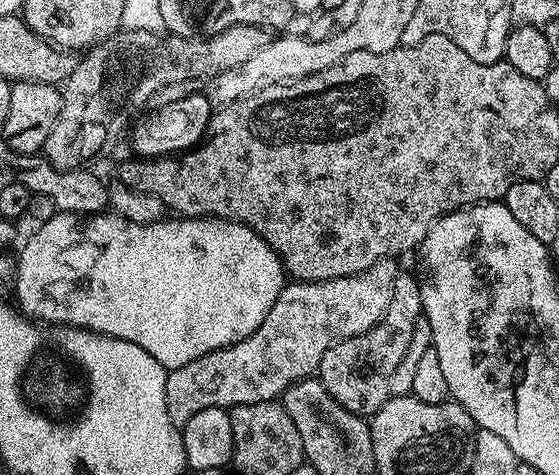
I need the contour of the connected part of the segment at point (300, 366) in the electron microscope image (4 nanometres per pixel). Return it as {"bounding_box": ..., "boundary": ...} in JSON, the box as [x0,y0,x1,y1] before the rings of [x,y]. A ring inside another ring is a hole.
{"bounding_box":[166,258,400,428],"boundary":[[[381,258],[364,273],[354,274],[351,278],[333,278],[327,282],[294,280],[283,286],[280,296],[276,296],[276,304],[272,304],[268,316],[264,316],[264,324],[260,324],[252,336],[233,346],[208,352],[192,360],[192,364],[184,364],[184,368],[176,368],[167,373],[166,403],[172,424],[181,428],[193,414],[200,412],[200,408],[229,408],[281,399],[291,384],[303,381],[317,371],[324,352],[333,342],[360,336],[382,321],[384,312],[388,312],[388,304],[392,304],[392,288],[396,288],[396,276],[400,272],[398,264],[398,258]]]}

